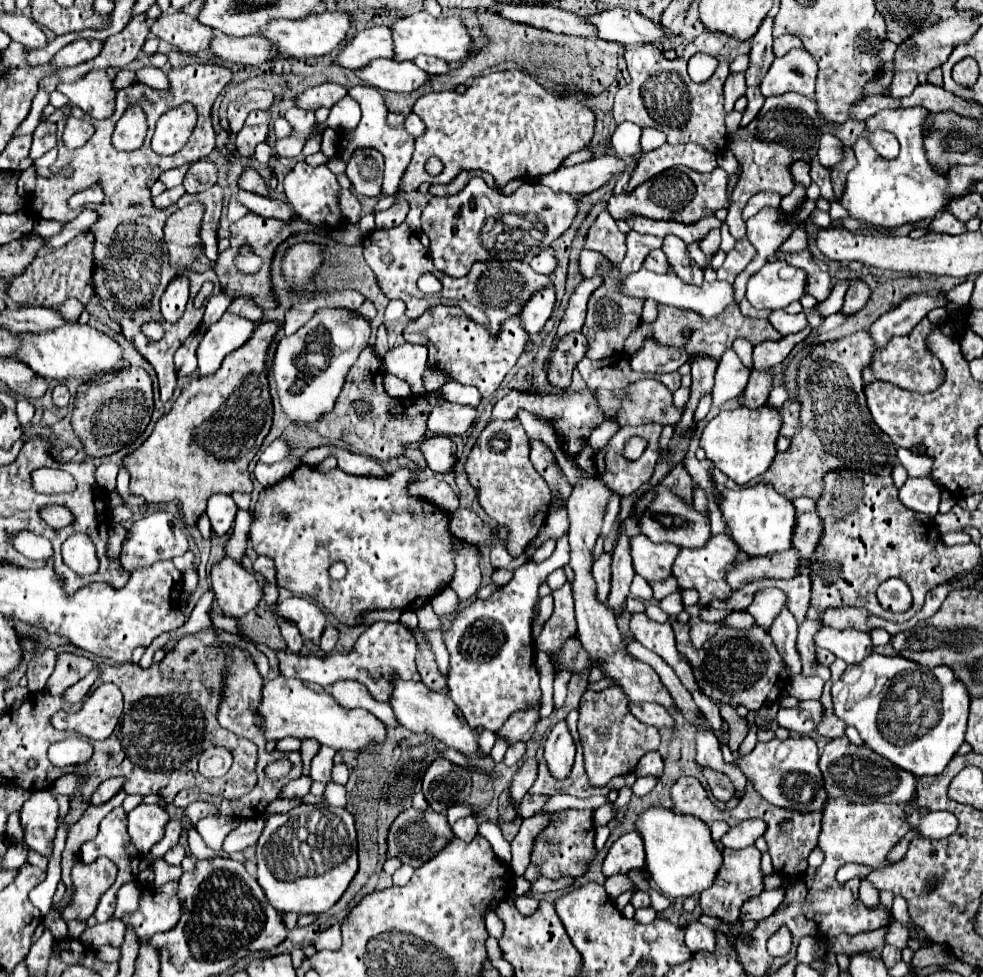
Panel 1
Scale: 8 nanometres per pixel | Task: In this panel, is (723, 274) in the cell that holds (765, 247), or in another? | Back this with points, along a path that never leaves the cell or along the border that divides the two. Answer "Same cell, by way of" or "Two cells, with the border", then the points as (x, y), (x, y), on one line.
Two cells, with the border (733, 284), (738, 274), (748, 266), (756, 255), (756, 248), (746, 238)

